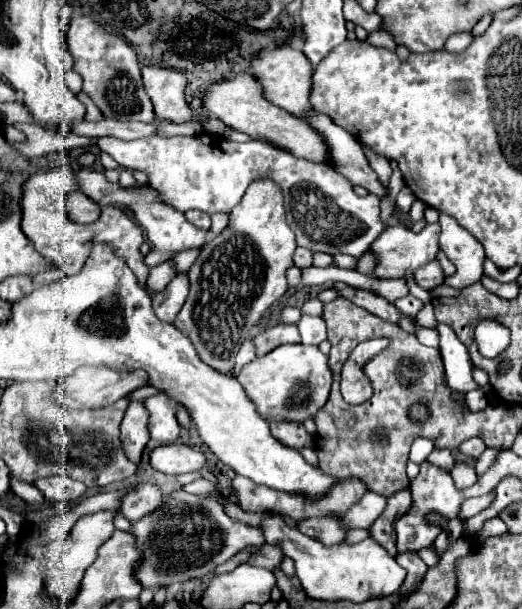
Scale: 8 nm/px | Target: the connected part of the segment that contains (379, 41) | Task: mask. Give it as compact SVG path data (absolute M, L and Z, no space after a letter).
M376 30L376 32L370 32L368 38L366 38L368 44L374 44L376 48L386 48L390 52L396 50L396 42L392 40L392 36L386 32L386 30Z

